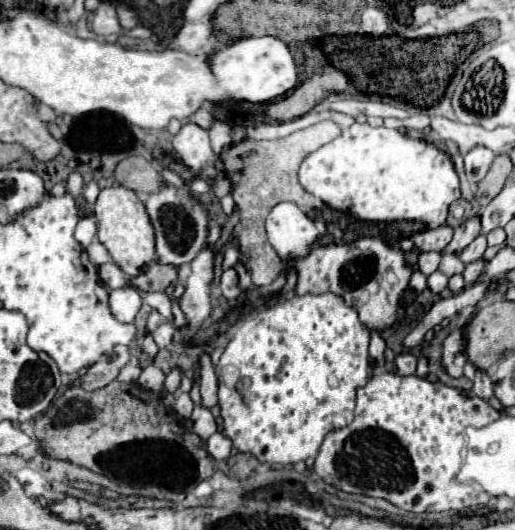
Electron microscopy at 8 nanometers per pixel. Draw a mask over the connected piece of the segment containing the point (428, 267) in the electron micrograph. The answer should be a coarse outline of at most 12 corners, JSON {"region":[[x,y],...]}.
{"region":[[421,252],[417,269],[431,275],[438,269],[442,254]]}

